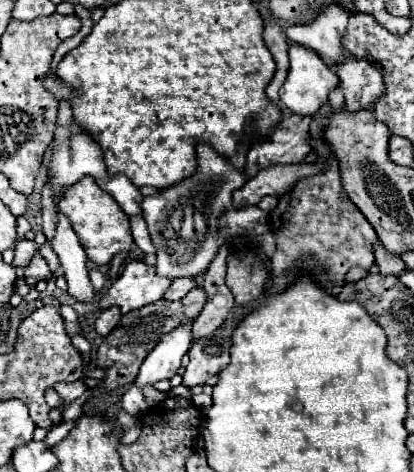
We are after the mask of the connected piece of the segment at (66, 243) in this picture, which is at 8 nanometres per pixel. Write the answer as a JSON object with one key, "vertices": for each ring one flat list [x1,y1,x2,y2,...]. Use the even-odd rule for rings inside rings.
{"vertices":[[57,209,55,219,55,237,49,241,51,249,57,253,59,263,63,267,63,275,69,285,69,295,81,303,89,303,95,297,95,289,87,275,87,255,77,239,73,227]]}

